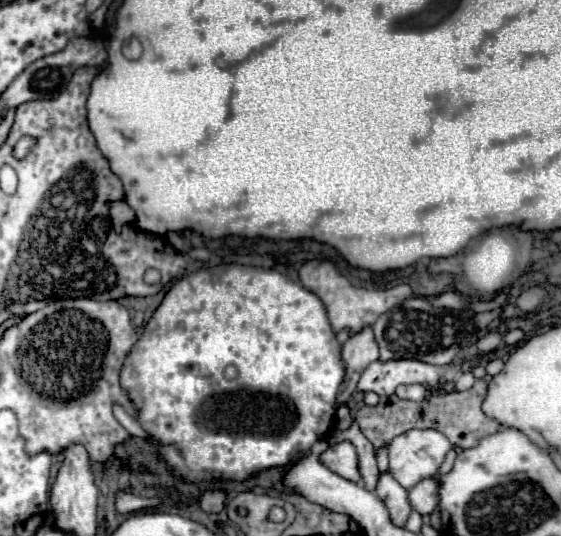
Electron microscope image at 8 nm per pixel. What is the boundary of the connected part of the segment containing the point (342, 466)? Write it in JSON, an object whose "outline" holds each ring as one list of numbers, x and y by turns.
{"outline":[[340,442,330,446,326,452,320,454,320,462,330,468,334,474,350,480,360,482,358,464,356,464,356,450,350,442]]}

